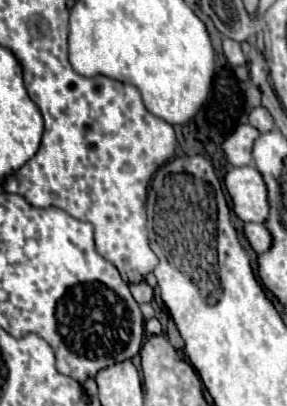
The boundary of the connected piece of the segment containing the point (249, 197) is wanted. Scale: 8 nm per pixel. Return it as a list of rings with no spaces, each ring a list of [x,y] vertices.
[[[255,165],[229,169],[225,185],[233,199],[233,211],[239,219],[267,223],[267,185],[263,185],[263,175],[255,169]]]

